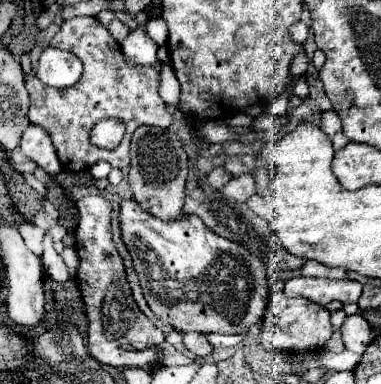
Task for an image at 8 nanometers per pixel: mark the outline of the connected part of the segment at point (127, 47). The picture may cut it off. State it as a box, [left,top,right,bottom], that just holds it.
[122,21,158,65]

